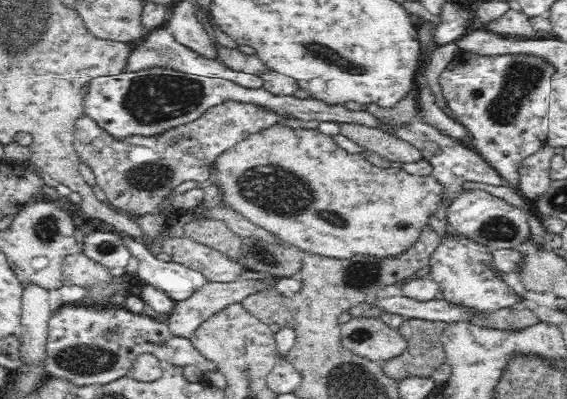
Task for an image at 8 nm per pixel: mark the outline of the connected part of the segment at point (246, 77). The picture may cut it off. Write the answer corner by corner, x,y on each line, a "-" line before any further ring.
164,26
150,31
142,38
140,43
133,45
131,56
128,57
127,65
124,66
122,71
128,73
129,71
148,70
151,67
163,67
168,70
177,70
184,74
223,78
243,87
251,87
252,89
263,86
263,79
259,75
232,70
217,59
213,61
211,58
204,58
201,54
181,45

